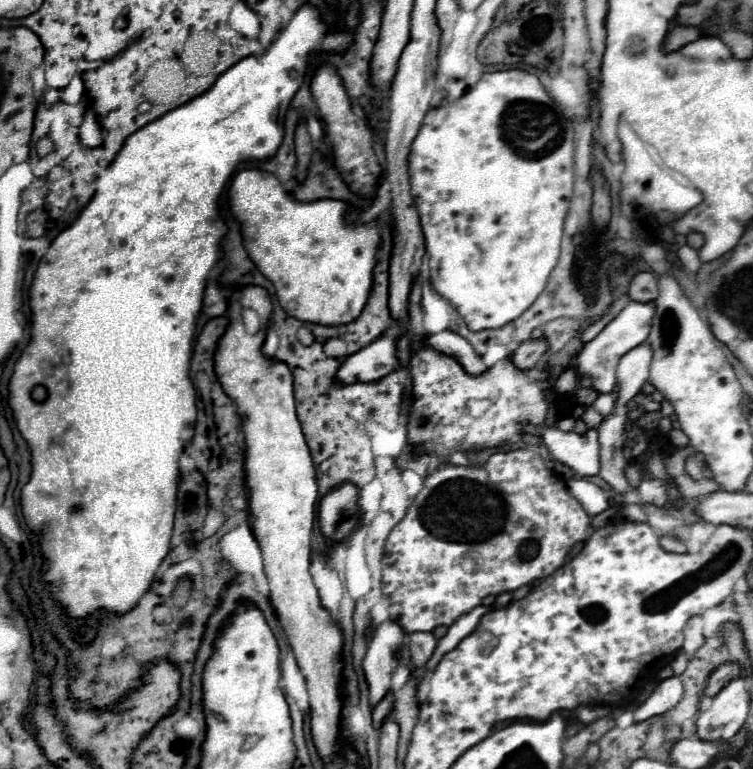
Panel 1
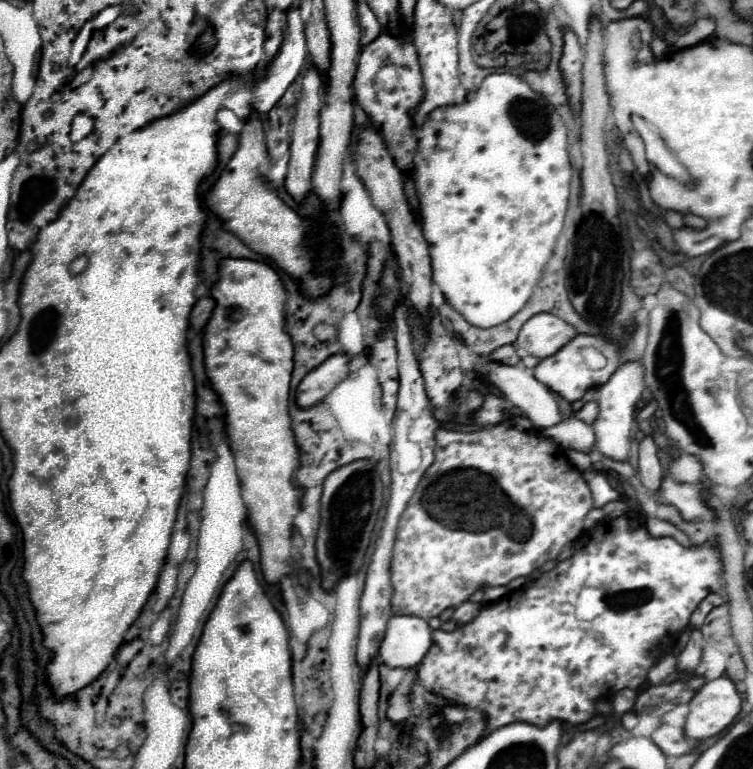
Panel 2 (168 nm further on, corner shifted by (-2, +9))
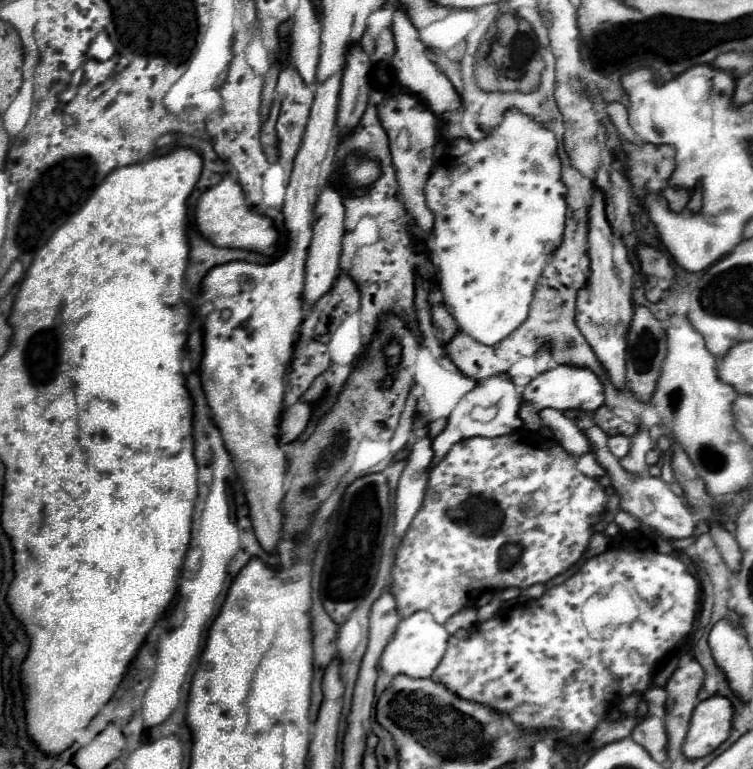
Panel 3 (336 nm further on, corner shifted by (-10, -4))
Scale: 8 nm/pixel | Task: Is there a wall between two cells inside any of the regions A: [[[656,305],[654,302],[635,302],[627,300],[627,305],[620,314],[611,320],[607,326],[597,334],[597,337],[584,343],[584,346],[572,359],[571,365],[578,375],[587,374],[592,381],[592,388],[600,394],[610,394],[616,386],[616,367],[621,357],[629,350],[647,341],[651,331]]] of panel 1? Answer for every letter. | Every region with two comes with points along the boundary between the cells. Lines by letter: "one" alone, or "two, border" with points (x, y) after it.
A: one

